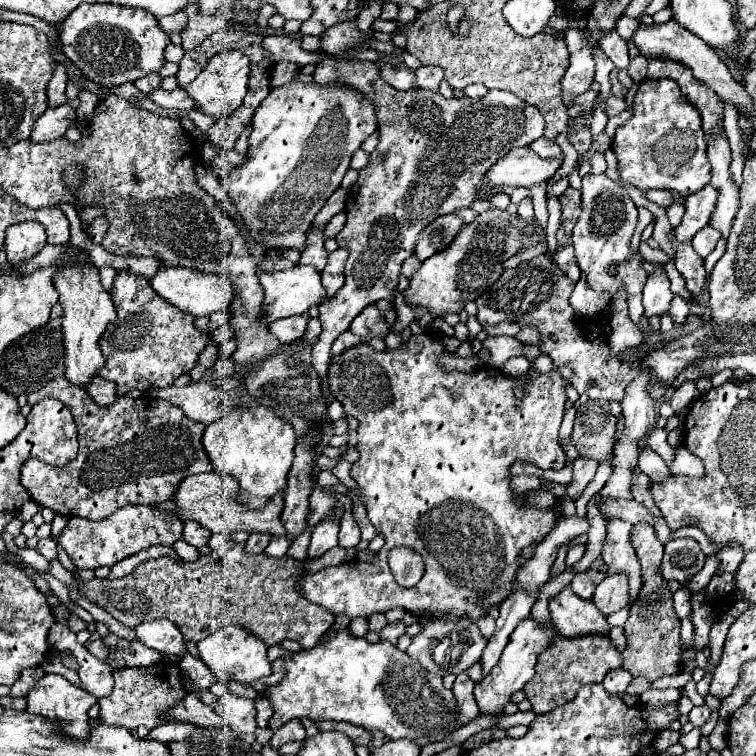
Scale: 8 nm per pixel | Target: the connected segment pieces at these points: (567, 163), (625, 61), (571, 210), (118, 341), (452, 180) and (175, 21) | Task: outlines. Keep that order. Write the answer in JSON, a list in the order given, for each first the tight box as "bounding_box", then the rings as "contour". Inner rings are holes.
[{"bounding_box":[549,134,580,182],"contour":[[[558,134],[558,136],[554,138],[554,142],[558,142],[558,144],[560,144],[560,148],[563,151],[565,157],[561,167],[549,180],[550,182],[555,182],[567,177],[578,165],[578,158],[580,158],[580,155],[578,155],[578,152],[575,150],[574,146],[570,144],[570,140],[566,140],[566,138],[568,138],[566,134]]]},{"bounding_box":[600,32,630,68],"contour":[[[618,32],[608,34],[602,44],[600,44],[602,52],[614,62],[616,68],[628,68],[630,64],[630,56],[628,56],[628,42],[624,38],[620,38]]]},{"bounding_box":[562,188,582,234],"contour":[[[570,188],[568,192],[564,192],[564,200],[562,200],[562,220],[564,220],[564,230],[570,234],[574,224],[580,218],[580,210],[582,210],[582,202],[580,202],[580,190]]]},{"bounding_box":[100,272,208,396],"contour":[[[118,272],[112,288],[112,302],[118,318],[110,322],[102,336],[106,368],[100,376],[118,384],[118,396],[130,390],[148,390],[170,386],[178,376],[188,374],[196,364],[200,350],[208,344],[204,332],[196,330],[194,316],[162,300],[150,288],[150,282],[138,274]]]},{"bounding_box":[312,58,544,398],"contour":[[[324,58],[324,60],[316,62],[316,70],[314,70],[314,74],[312,74],[314,82],[318,82],[318,84],[342,82],[342,84],[348,84],[348,86],[360,90],[368,100],[374,100],[374,104],[378,104],[378,130],[380,130],[380,142],[378,142],[378,146],[374,148],[374,152],[370,154],[368,166],[362,168],[362,170],[358,172],[358,180],[348,188],[346,210],[344,210],[346,216],[348,216],[348,220],[346,220],[346,226],[336,234],[338,246],[344,248],[344,250],[348,250],[346,272],[344,272],[344,274],[346,274],[346,282],[344,282],[342,290],[338,290],[336,296],[334,296],[332,300],[322,302],[320,308],[318,308],[318,310],[320,310],[320,322],[322,322],[322,334],[320,334],[318,342],[314,344],[312,360],[314,360],[314,368],[318,368],[318,374],[322,376],[322,388],[324,388],[324,392],[326,392],[326,398],[330,398],[330,394],[328,394],[328,384],[326,384],[326,368],[328,368],[328,362],[330,362],[330,358],[332,358],[332,356],[330,356],[330,344],[332,344],[332,340],[334,340],[338,334],[342,334],[342,332],[350,326],[350,322],[362,312],[364,306],[374,304],[376,300],[382,300],[382,298],[384,298],[384,300],[394,300],[394,290],[396,290],[398,284],[398,276],[402,264],[406,258],[410,258],[410,256],[414,254],[414,248],[416,248],[416,242],[418,242],[418,236],[420,236],[422,228],[426,228],[426,226],[428,226],[432,220],[436,220],[438,216],[450,214],[450,212],[454,212],[454,210],[458,210],[458,208],[468,208],[468,206],[476,200],[476,194],[478,194],[478,192],[506,192],[506,188],[482,188],[482,172],[486,172],[486,168],[490,168],[490,164],[494,164],[494,160],[500,160],[510,148],[532,144],[536,138],[542,136],[542,130],[544,130],[544,118],[542,118],[542,114],[540,114],[534,106],[526,104],[526,102],[520,100],[518,96],[508,94],[508,92],[504,92],[504,90],[490,90],[484,98],[466,98],[466,96],[464,96],[464,98],[442,98],[440,92],[422,90],[422,88],[418,88],[418,92],[400,92],[400,90],[392,88],[390,84],[386,84],[386,80],[380,76],[378,70],[380,70],[380,66],[378,66],[376,62],[368,62],[368,60]]]},{"bounding_box":[158,12,186,34],"contour":[[[174,12],[174,14],[170,14],[170,16],[160,16],[160,18],[158,18],[158,24],[160,24],[160,28],[162,28],[166,34],[180,32],[180,30],[186,26],[186,14],[184,14],[184,12]]]}]

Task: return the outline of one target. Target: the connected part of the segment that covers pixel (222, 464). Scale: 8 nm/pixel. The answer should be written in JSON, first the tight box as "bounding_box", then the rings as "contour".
{"bounding_box":[202,404,296,510],"contour":[[[240,404],[236,410],[230,408],[224,418],[206,426],[202,444],[216,472],[232,476],[240,484],[236,496],[238,504],[250,510],[260,510],[286,488],[288,472],[294,462],[296,436],[290,424],[286,424],[286,420],[278,420],[270,408],[262,408],[260,404]]]}

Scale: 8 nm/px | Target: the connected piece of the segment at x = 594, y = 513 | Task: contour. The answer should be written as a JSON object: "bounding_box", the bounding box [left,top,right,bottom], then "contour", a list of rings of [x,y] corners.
{"bounding_box":[572,506,606,572],"contour":[[[588,506],[588,520],[590,520],[590,528],[588,528],[588,542],[586,542],[586,554],[580,562],[576,562],[572,566],[572,572],[582,572],[582,570],[588,570],[592,566],[592,562],[600,556],[600,550],[602,550],[602,544],[604,544],[604,538],[606,538],[606,528],[604,528],[604,520],[600,516],[600,512],[592,506]]]}

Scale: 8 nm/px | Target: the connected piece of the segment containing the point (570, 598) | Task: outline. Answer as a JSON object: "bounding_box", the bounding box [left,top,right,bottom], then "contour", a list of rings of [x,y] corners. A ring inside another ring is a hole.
{"bounding_box":[548,586,610,638],"contour":[[[564,586],[554,598],[550,598],[548,610],[556,630],[568,638],[578,634],[608,634],[610,630],[598,608],[576,596],[570,586]]]}

